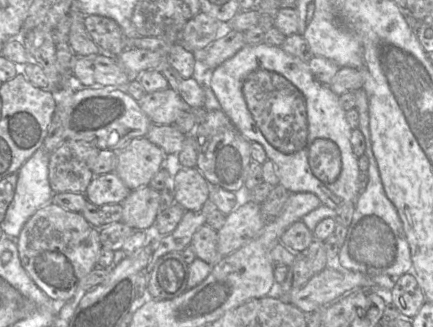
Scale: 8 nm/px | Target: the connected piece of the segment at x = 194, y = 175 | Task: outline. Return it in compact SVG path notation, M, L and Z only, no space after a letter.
M182 168L173 178L175 202L185 211L197 211L209 202L210 184L196 168Z

